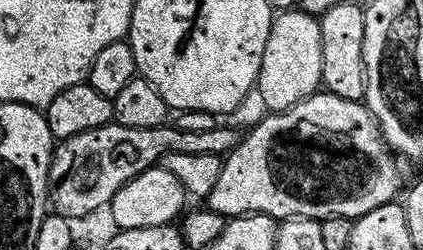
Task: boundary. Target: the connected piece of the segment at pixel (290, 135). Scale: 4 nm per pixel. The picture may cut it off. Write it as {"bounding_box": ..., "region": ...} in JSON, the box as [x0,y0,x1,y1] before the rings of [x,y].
{"bounding_box":[206,90,401,222],"region":[[[317,90],[285,112],[265,116],[262,122],[241,135],[240,144],[223,157],[218,182],[214,182],[214,190],[210,190],[206,198],[206,206],[226,218],[251,216],[257,212],[277,221],[287,220],[290,216],[305,216],[318,221],[344,218],[354,222],[370,210],[397,199],[401,188],[400,168],[396,163],[397,157],[382,138],[376,119],[361,101],[338,98],[333,92]]]}

